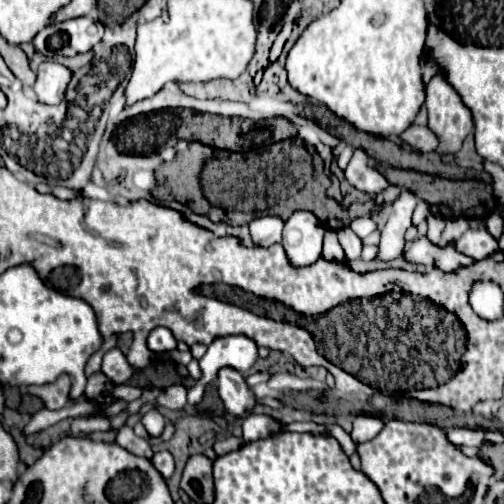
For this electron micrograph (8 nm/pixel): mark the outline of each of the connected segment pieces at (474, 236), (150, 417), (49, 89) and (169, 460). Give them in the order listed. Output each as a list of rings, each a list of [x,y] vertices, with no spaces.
[[[470,228],[462,234],[460,240],[456,240],[456,250],[466,256],[472,256],[474,260],[484,260],[500,248],[498,240],[486,228]]]
[[[150,410],[148,414],[144,414],[142,424],[144,424],[144,428],[148,430],[150,436],[158,436],[158,434],[162,434],[162,430],[164,430],[166,418],[164,418],[158,410]]]
[[[48,60],[38,68],[38,80],[34,84],[34,92],[38,100],[44,104],[60,104],[66,100],[66,90],[72,80],[70,68],[56,60]]]
[[[156,452],[152,458],[152,464],[158,472],[162,472],[164,478],[170,478],[174,474],[175,462],[170,452]]]

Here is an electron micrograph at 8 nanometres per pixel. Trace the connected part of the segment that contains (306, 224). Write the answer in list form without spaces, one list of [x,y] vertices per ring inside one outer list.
[[[308,210],[294,212],[284,226],[282,246],[294,266],[308,266],[322,256],[324,224]]]

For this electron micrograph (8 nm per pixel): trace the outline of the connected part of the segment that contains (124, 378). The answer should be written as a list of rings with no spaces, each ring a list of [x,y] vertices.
[[[112,348],[110,352],[106,352],[104,362],[102,362],[102,372],[114,384],[126,384],[132,376],[138,374],[138,370],[134,370],[134,366],[130,366],[126,356],[118,348]]]

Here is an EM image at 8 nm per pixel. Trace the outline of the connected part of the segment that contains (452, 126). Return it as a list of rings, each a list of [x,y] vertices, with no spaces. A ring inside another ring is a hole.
[[[438,70],[426,86],[428,126],[440,138],[440,152],[458,152],[462,140],[472,132],[472,112],[464,106],[460,94],[446,80],[446,74]]]

